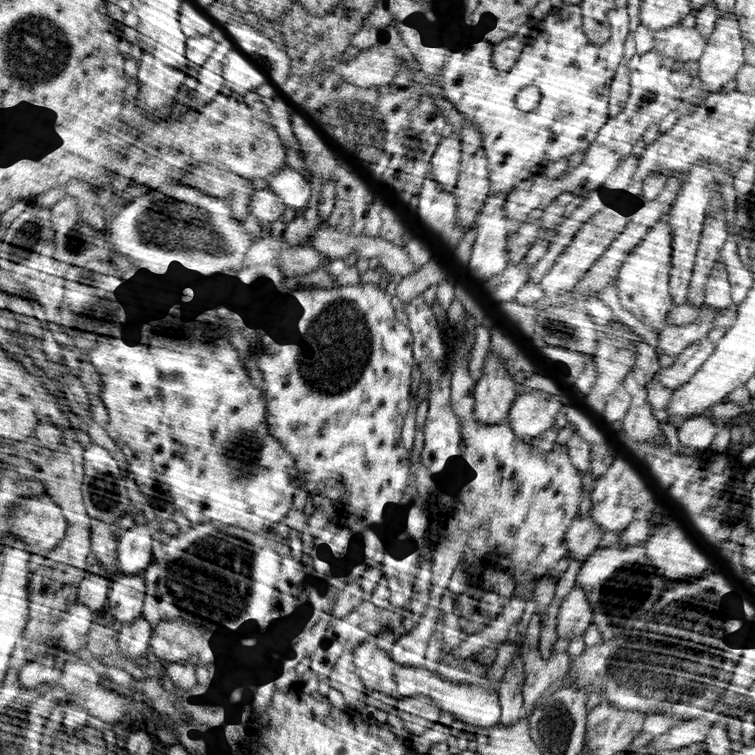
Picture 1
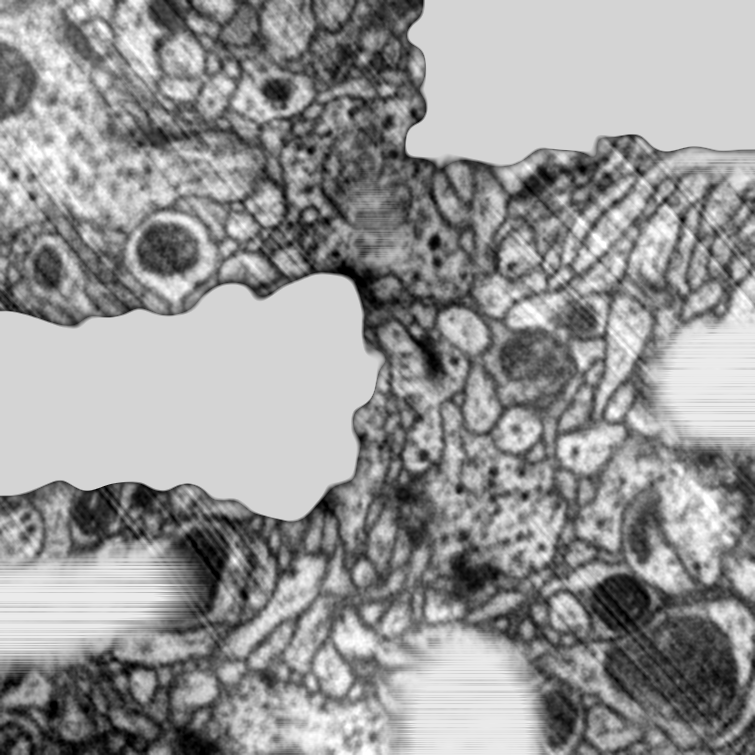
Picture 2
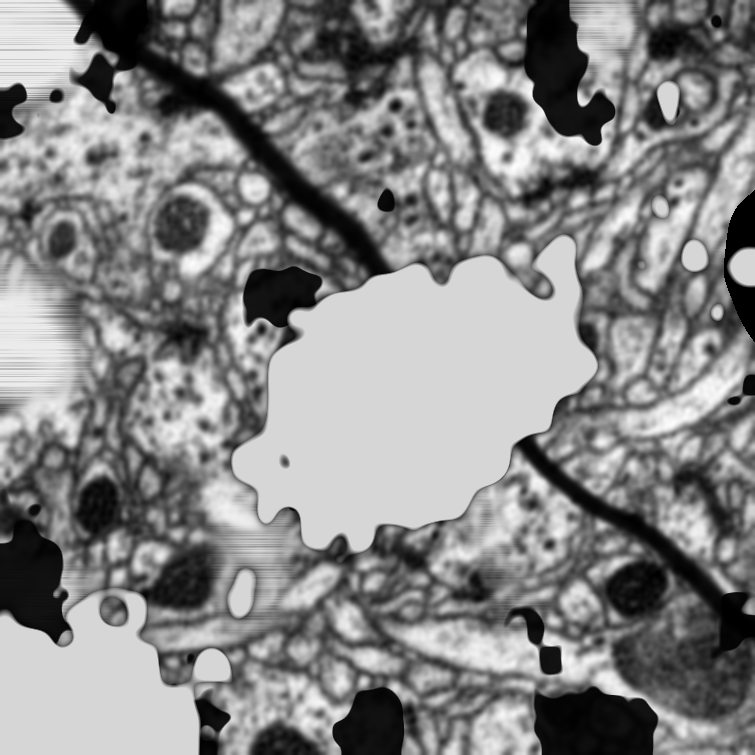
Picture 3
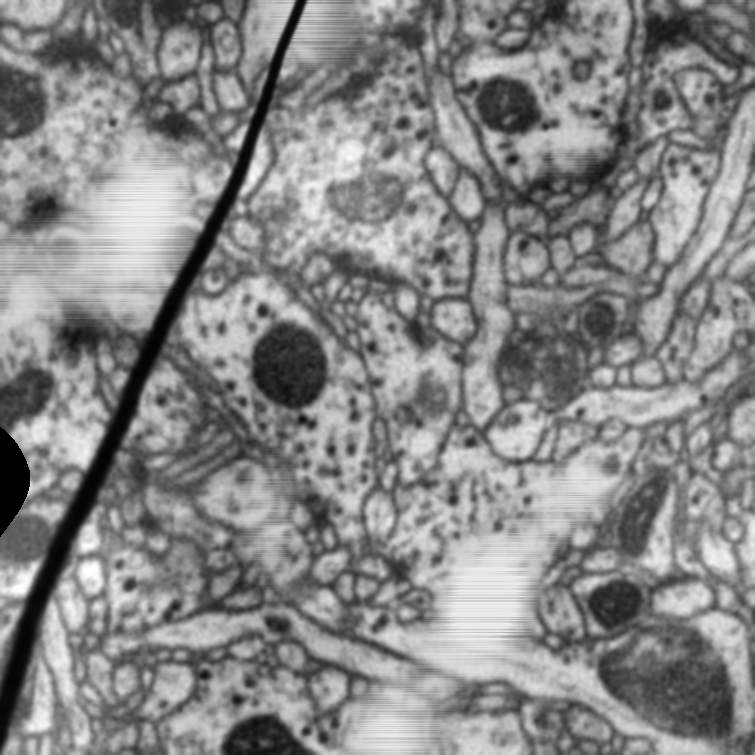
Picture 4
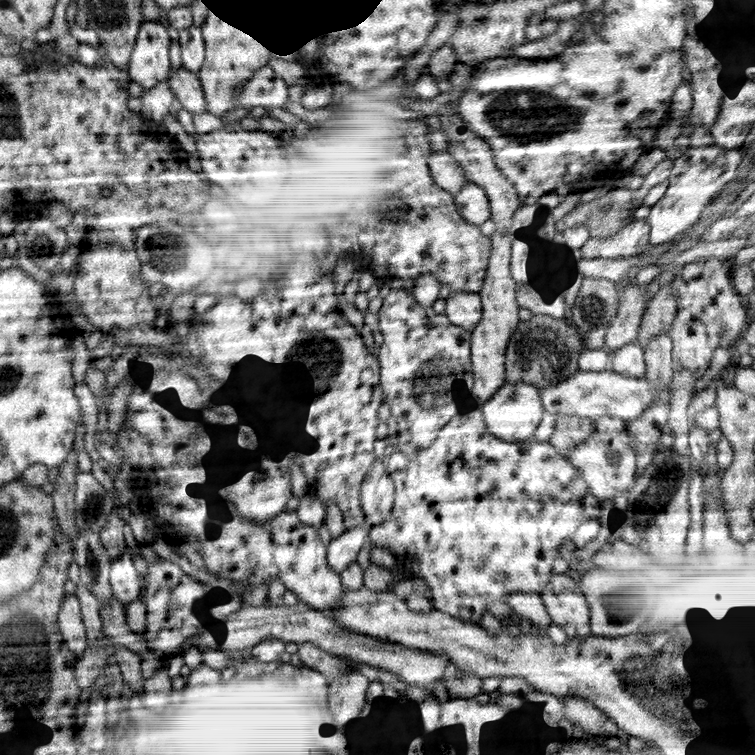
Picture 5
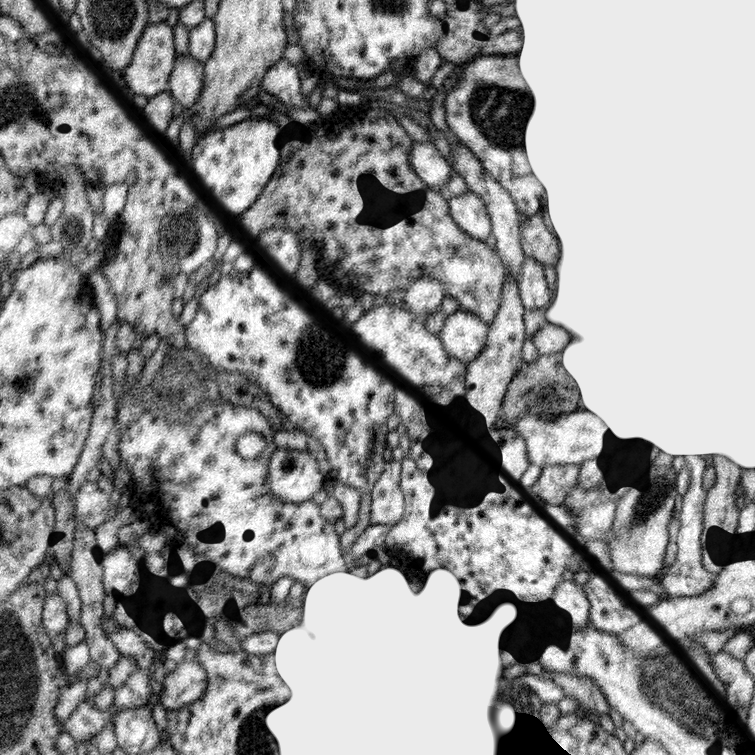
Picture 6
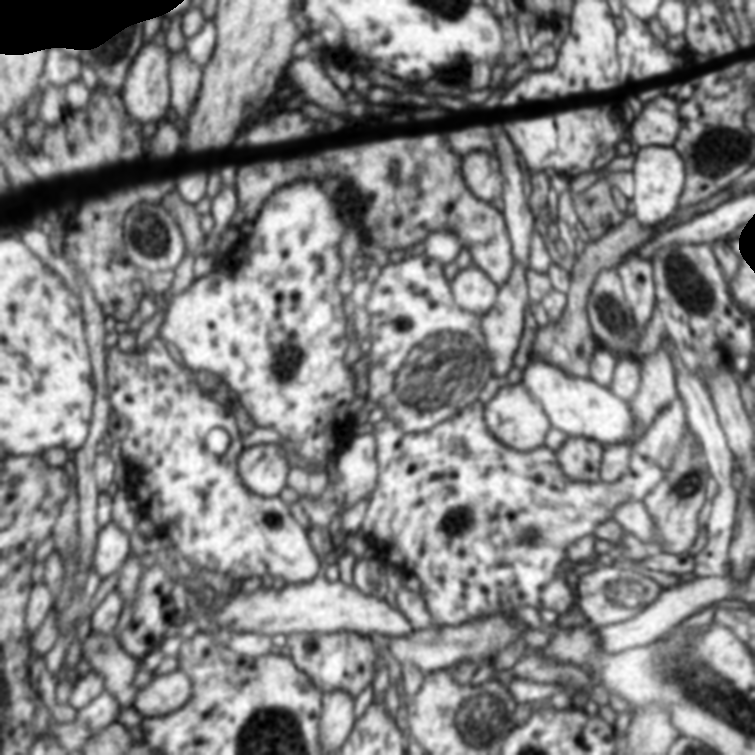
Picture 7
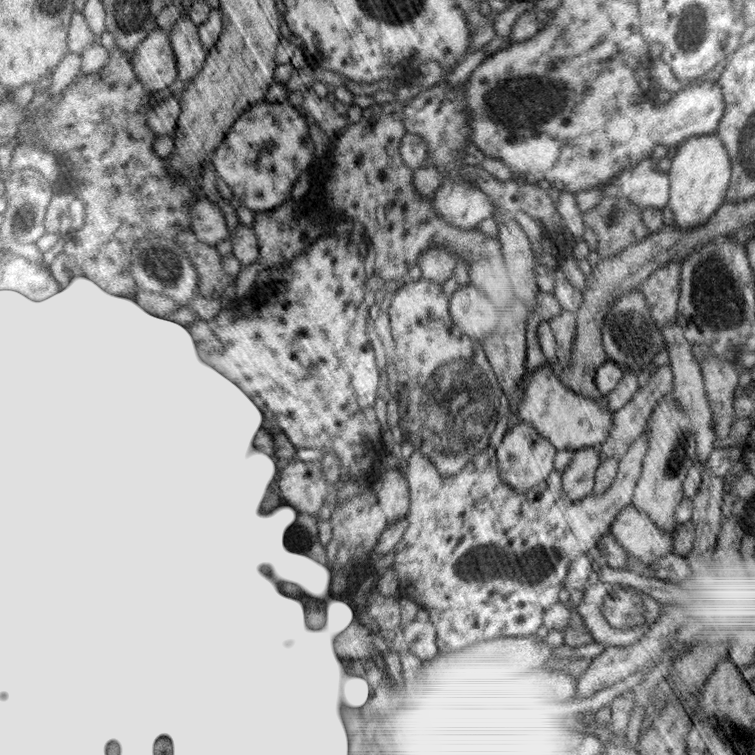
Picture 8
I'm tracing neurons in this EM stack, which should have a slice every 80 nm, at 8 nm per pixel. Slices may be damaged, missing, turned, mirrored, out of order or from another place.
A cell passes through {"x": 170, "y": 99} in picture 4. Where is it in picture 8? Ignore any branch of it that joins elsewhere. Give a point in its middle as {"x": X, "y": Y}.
{"x": 163, "y": 119}

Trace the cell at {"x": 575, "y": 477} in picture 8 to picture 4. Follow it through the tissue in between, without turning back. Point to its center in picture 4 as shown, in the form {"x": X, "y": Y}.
{"x": 573, "y": 434}

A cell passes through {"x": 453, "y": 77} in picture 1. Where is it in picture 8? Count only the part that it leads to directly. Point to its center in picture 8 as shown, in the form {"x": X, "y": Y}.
{"x": 566, "y": 108}

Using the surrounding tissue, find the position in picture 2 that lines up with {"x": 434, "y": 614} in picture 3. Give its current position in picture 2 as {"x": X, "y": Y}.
{"x": 424, "y": 616}

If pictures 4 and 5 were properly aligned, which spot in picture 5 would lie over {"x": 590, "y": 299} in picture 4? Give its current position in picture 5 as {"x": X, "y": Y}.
{"x": 580, "y": 289}

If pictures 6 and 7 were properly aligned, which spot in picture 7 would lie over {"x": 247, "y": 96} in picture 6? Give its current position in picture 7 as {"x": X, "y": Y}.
{"x": 258, "y": 96}

